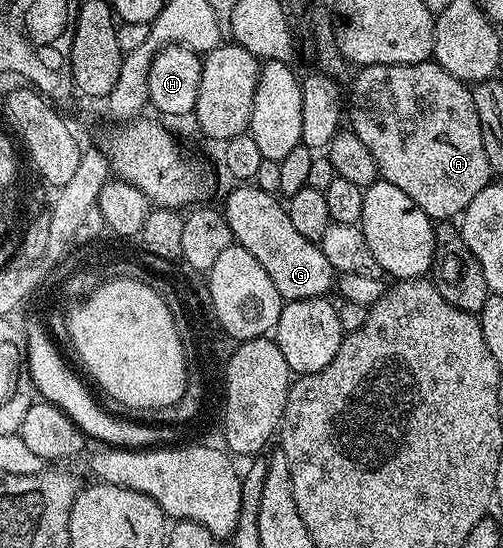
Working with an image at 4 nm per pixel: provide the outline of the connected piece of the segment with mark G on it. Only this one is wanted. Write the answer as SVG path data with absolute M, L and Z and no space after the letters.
M236 186L222 203L222 211L226 222L230 222L233 241L258 258L285 302L327 297L331 288L333 291L334 269L326 262L326 254L322 254L317 241L298 234L290 223L287 207L273 193L255 186Z

